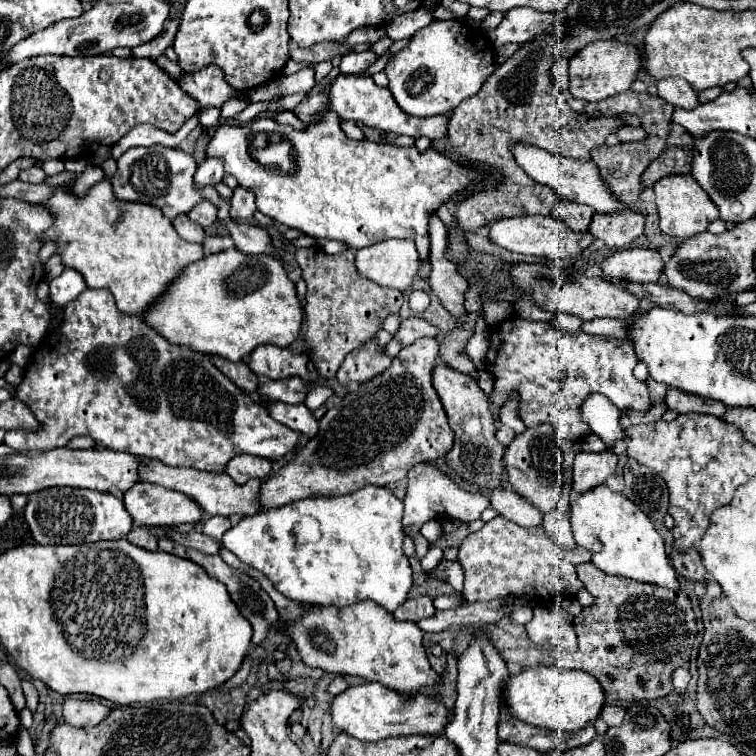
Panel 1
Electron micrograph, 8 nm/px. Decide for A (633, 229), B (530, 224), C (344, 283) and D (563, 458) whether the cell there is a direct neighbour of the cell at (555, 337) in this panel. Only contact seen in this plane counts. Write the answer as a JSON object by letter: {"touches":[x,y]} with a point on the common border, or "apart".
{"A":"apart","B":"apart","C":"apart","D":{"touches":[554,431]}}

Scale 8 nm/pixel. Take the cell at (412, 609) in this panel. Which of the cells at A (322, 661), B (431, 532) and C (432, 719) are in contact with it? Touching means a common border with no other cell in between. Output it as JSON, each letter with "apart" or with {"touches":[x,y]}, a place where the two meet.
{"A":{"touches":[402,619]},"B":"apart","C":"apart"}

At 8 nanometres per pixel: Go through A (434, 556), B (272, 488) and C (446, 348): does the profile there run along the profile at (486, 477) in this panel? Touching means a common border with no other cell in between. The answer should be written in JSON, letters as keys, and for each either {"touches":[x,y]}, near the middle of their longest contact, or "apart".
{"A":"apart","B":{"touches":[444,409]},"C":{"touches":[460,372]}}

